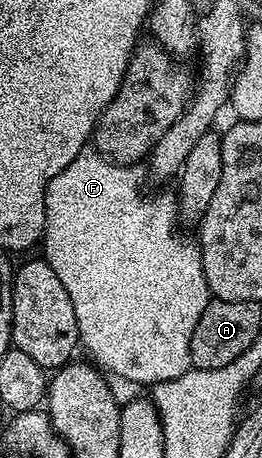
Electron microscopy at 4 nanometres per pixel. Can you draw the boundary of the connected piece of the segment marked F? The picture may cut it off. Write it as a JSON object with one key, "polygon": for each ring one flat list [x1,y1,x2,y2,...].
{"polygon":[[86,149,63,169,63,173,55,173,45,190,45,233,43,236,43,258,55,269,59,281,63,281,63,289,67,289,67,297,71,297,71,305,75,308,77,322,77,338,82,348,89,350,88,358,102,372,127,377,127,381,135,381,138,385,154,385,159,382,171,381,181,377,193,367,191,361,191,333,195,333,195,325,199,325,199,317,203,317,203,309,207,309,210,301,207,277,203,273,201,249,196,242,189,239,181,240,177,232,179,212,177,196,172,190,157,191,154,195,145,195,145,179,147,175,140,166,116,163,108,159,96,149]]}

